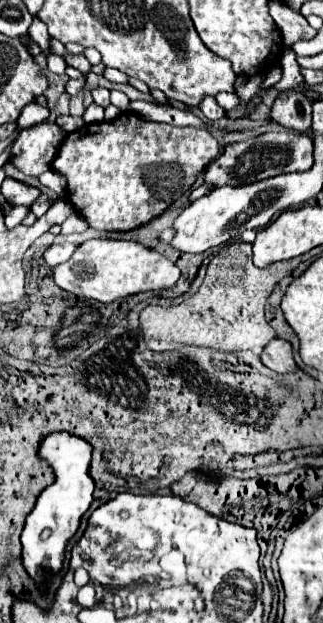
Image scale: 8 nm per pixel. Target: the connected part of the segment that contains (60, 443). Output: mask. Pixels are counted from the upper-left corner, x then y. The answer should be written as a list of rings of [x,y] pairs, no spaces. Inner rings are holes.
[[[52,433],[40,443],[40,457],[46,459],[54,469],[56,481],[46,487],[46,491],[42,491],[36,507],[26,517],[26,525],[22,531],[22,565],[26,567],[26,573],[36,583],[36,587],[40,591],[46,591],[46,583],[50,581],[50,577],[60,573],[66,545],[78,531],[80,519],[92,503],[94,481],[88,475],[92,447],[76,435]]]

